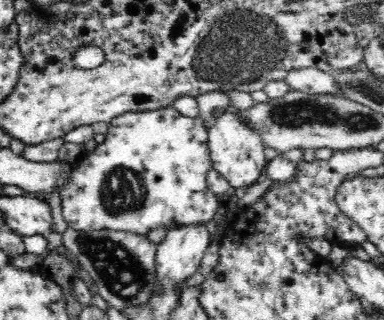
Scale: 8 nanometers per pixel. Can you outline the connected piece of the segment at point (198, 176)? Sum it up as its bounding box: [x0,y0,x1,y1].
[59,105,222,234]

